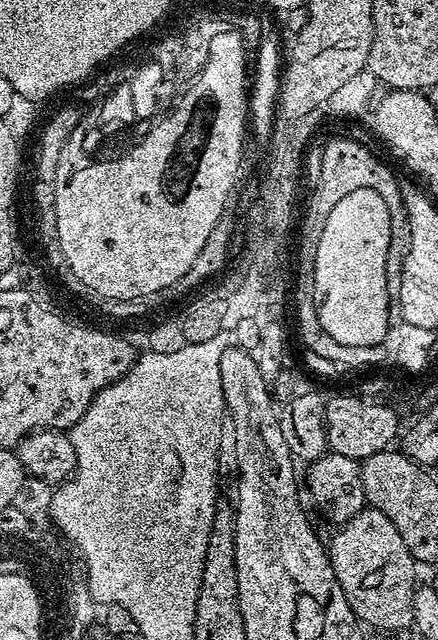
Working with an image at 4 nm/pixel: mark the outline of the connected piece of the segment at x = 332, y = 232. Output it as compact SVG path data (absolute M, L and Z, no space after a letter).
M353 190L339 203L337 207L333 207L329 217L325 220L324 230L321 231L320 243L317 244L316 261L315 261L315 287L314 296L317 298L318 313L320 323L324 325L327 335L332 341L336 341L339 345L361 346L365 348L371 347L372 343L379 341L379 336L383 334L383 317L387 317L387 301L383 301L383 297L387 294L386 289L386 252L390 247L390 219L389 210L385 205L377 190Z

